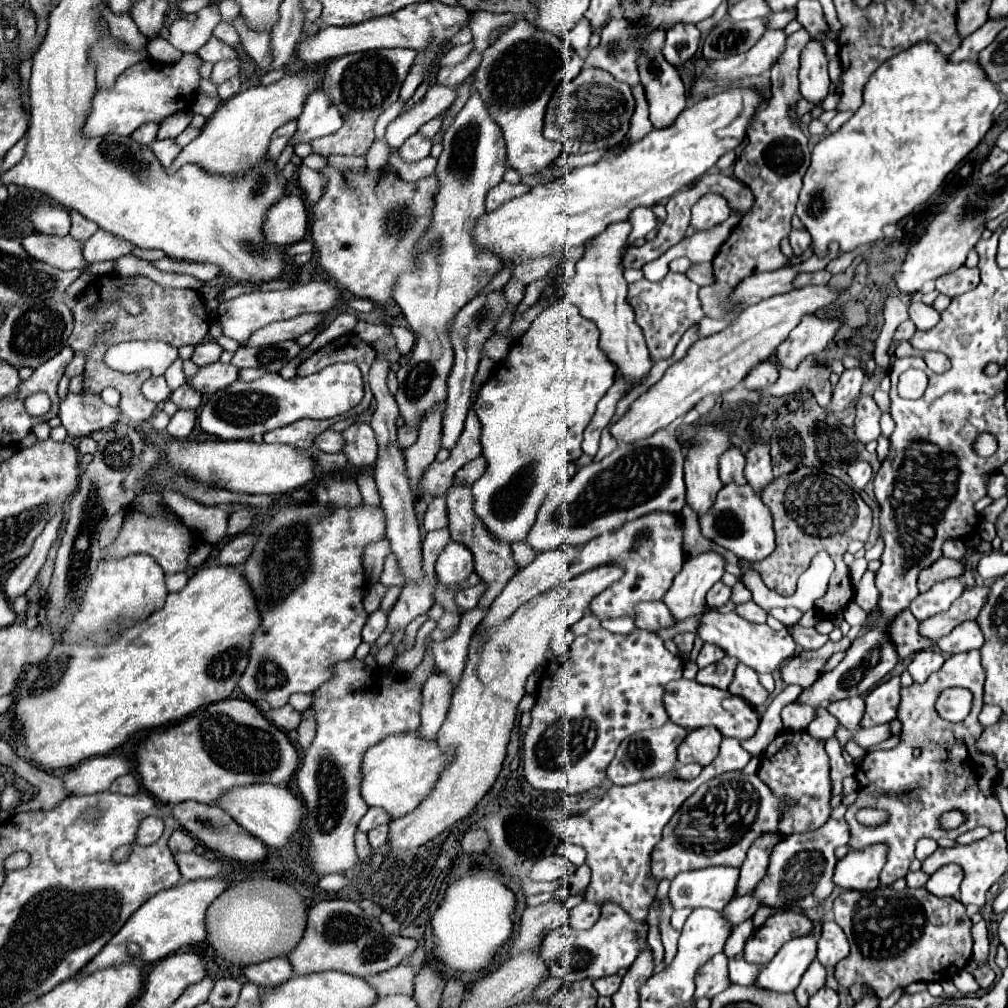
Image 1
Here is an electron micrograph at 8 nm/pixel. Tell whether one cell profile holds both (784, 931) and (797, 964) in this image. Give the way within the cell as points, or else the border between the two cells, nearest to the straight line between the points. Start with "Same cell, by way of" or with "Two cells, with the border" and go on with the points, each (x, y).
Two cells, with the border (763, 966), (768, 966), (768, 963), (772, 962), (778, 951), (786, 943), (792, 941), (792, 939), (811, 935), (815, 923)

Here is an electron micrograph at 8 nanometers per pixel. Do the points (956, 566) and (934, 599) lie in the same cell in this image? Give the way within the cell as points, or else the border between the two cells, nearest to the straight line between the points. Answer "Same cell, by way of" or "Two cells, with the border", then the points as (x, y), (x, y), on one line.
Two cells, with the border (921, 592), (925, 593), (926, 591), (929, 591), (936, 583), (939, 583), (940, 581), (945, 581), (946, 579), (964, 576)

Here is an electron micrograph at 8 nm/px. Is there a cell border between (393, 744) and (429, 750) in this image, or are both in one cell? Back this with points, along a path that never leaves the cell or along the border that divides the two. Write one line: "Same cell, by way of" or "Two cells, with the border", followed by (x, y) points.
Same cell, by way of (428, 753)

